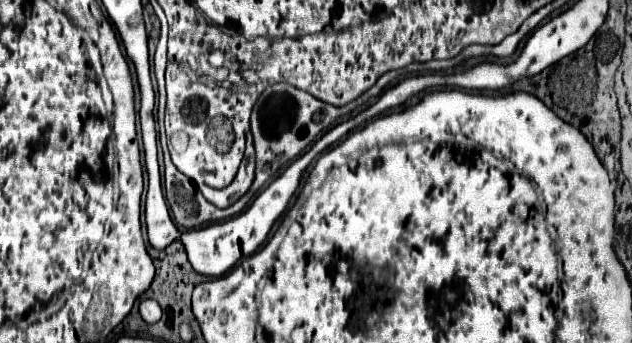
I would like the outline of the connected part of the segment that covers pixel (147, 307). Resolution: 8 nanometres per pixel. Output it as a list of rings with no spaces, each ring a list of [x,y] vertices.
[[[143,300],[141,306],[139,306],[139,312],[141,312],[141,318],[147,324],[155,324],[161,318],[161,308],[159,308],[159,304],[155,300]]]

